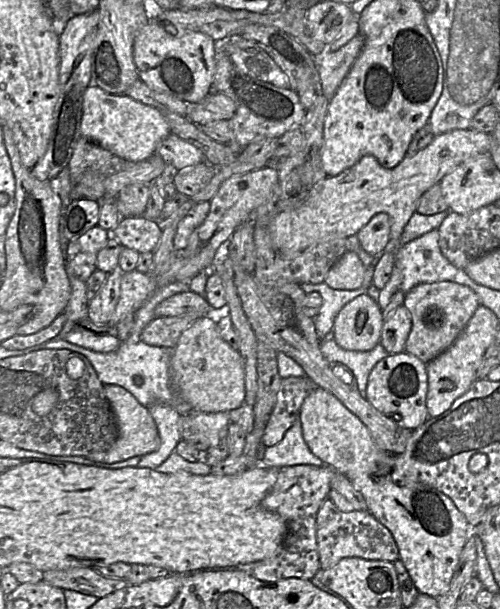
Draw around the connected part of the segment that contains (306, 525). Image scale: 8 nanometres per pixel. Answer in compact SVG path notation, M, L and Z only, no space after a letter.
M295 465L278 469L277 480L272 490L263 499L262 506L278 514L286 523L287 533L282 546L269 559L228 569L244 571L260 581L269 583L287 578L308 580L317 578L320 564L316 539L316 517L319 508L332 489L330 483L335 473L333 468L326 465L320 467Z

